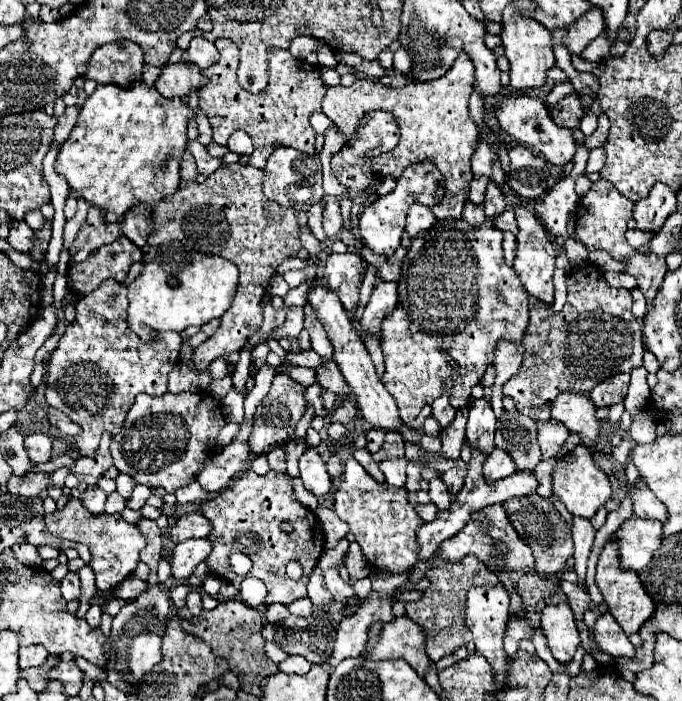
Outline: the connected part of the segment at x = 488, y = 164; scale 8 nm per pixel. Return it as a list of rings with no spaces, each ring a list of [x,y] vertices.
[[[480,136],[476,154],[472,156],[472,174],[476,178],[486,176],[488,182],[494,182],[498,186],[504,184],[504,170],[500,166],[500,160],[496,152],[490,148],[490,144],[484,140],[484,136]]]

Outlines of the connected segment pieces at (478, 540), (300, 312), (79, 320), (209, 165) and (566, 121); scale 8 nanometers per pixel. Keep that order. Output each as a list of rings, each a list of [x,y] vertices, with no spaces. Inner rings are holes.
[[[494,504],[494,506],[486,506],[486,508],[478,510],[478,512],[474,512],[474,514],[470,516],[468,524],[466,524],[456,536],[448,538],[446,542],[442,542],[442,544],[436,548],[436,552],[432,554],[432,558],[416,562],[416,566],[412,568],[412,572],[410,572],[410,576],[408,576],[408,582],[406,582],[404,586],[396,588],[396,590],[388,596],[388,600],[390,600],[390,602],[396,602],[402,592],[414,590],[414,586],[416,586],[422,578],[426,578],[426,570],[430,570],[430,568],[434,566],[434,562],[438,562],[438,560],[444,560],[444,562],[460,562],[460,558],[470,556],[470,554],[476,556],[480,562],[484,562],[488,568],[498,570],[498,572],[504,572],[504,570],[506,570],[508,574],[536,572],[536,570],[534,570],[532,550],[524,544],[524,540],[520,538],[520,534],[516,534],[516,530],[512,528],[512,524],[508,522],[502,504]],[[466,540],[468,540],[468,544],[466,544]]]
[[[290,306],[288,314],[286,314],[286,322],[278,328],[276,334],[272,334],[272,338],[280,340],[280,338],[288,338],[288,336],[298,336],[302,330],[302,322],[304,322],[304,308]]]
[[[136,262],[132,270],[128,272],[126,282],[102,282],[88,298],[78,300],[76,306],[76,318],[72,324],[68,324],[66,334],[60,338],[56,350],[50,356],[48,362],[48,378],[46,378],[46,402],[58,410],[62,410],[72,422],[82,426],[82,434],[74,438],[72,446],[82,456],[92,456],[96,452],[96,446],[100,444],[102,434],[108,430],[112,434],[118,434],[124,426],[124,418],[134,402],[134,398],[140,392],[160,396],[168,388],[168,374],[178,364],[178,352],[182,346],[182,338],[178,332],[154,332],[152,342],[144,342],[130,326],[126,316],[126,286],[128,282],[136,280],[144,270],[142,262]]]
[[[188,142],[188,150],[192,152],[192,156],[196,158],[196,166],[198,172],[204,176],[210,176],[214,170],[218,170],[222,166],[222,162],[218,158],[212,158],[206,150],[206,146],[202,146],[200,142]]]
[[[572,92],[566,98],[562,98],[554,108],[550,108],[550,114],[552,114],[552,120],[558,126],[566,126],[566,128],[578,130],[580,128],[580,118],[584,116],[578,94]]]

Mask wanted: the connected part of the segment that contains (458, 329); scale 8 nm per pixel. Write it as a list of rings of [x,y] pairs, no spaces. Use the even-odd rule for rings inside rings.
[[[486,218],[486,222],[480,226],[480,228],[474,228],[470,226],[466,220],[444,220],[444,222],[436,222],[436,226],[432,226],[428,232],[412,238],[412,246],[408,248],[408,254],[404,258],[404,268],[400,270],[400,282],[398,282],[398,290],[400,290],[400,306],[396,308],[396,312],[392,312],[388,318],[384,318],[382,322],[382,350],[384,350],[384,362],[386,362],[386,374],[384,374],[384,386],[386,390],[396,398],[396,404],[400,408],[400,418],[402,422],[412,422],[424,404],[432,404],[434,398],[442,396],[442,392],[446,390],[444,388],[444,382],[446,378],[450,378],[454,384],[452,384],[452,394],[450,394],[450,404],[454,408],[466,408],[468,402],[470,402],[470,388],[480,382],[486,366],[492,364],[492,358],[494,358],[494,346],[500,338],[510,338],[510,340],[522,340],[524,332],[526,332],[526,326],[528,326],[528,292],[524,290],[518,274],[512,270],[512,266],[508,266],[504,262],[504,250],[502,250],[502,232],[498,232],[494,226],[492,226],[492,218]],[[442,348],[448,350],[448,356],[452,360],[458,362],[458,366],[462,368],[462,374],[452,370],[448,366],[448,360],[442,356]]]

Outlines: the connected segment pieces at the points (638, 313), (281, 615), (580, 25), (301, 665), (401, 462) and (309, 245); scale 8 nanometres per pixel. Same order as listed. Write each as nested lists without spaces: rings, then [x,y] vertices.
[[[634,288],[634,290],[630,290],[630,292],[632,292],[632,298],[634,298],[632,314],[634,314],[636,318],[644,318],[644,314],[646,314],[646,300],[644,300],[644,294],[642,294],[638,288]]]
[[[270,604],[270,606],[266,608],[266,620],[268,620],[270,624],[282,622],[282,620],[288,618],[288,616],[290,616],[290,612],[288,612],[288,608],[286,608],[284,604]]]
[[[592,6],[576,22],[572,22],[568,36],[564,38],[564,44],[570,54],[580,54],[588,46],[588,42],[592,42],[592,38],[596,38],[604,30],[604,26],[604,14],[598,6]]]
[[[288,656],[284,662],[280,662],[282,672],[296,672],[296,674],[308,674],[312,664],[302,656]]]
[[[404,456],[380,462],[380,470],[384,472],[384,478],[390,486],[398,486],[398,488],[404,486],[404,482],[406,482],[406,464],[408,464],[408,460]]]
[[[304,226],[300,230],[300,240],[302,240],[302,246],[310,252],[310,258],[318,260],[318,254],[320,254],[320,242],[314,238],[314,234],[308,230],[308,226]]]

